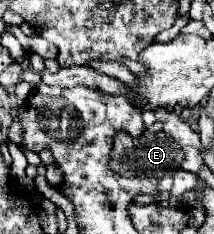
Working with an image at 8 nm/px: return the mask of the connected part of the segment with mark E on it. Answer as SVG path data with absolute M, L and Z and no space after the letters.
M155 122L151 128L145 130L145 136L133 140L131 136L125 136L125 132L117 134L115 146L113 146L113 158L111 158L111 168L125 174L125 176L171 176L179 164L183 162L183 152L181 146L169 138L163 132L163 124Z

